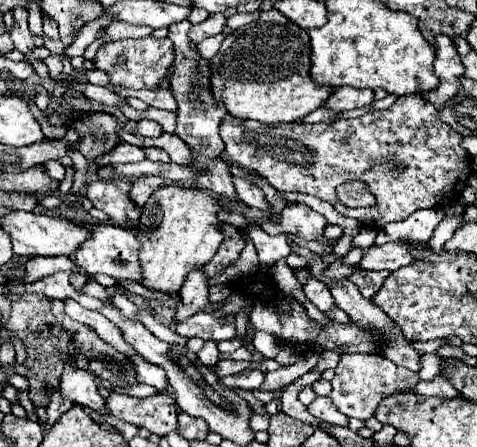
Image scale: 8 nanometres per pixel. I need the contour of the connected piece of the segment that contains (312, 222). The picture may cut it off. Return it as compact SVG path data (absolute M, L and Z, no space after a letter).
M293 204L293 206L283 208L281 220L277 224L283 226L283 234L293 234L309 242L321 238L325 228L329 226L325 216L317 214L315 210L303 204Z

